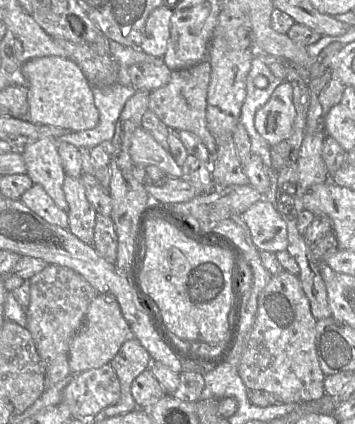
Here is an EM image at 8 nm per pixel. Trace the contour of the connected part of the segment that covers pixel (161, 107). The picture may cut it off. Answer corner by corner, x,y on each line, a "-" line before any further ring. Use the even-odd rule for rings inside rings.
208,60
182,70
171,72
168,83
150,93
148,109
173,130
186,130
197,135
213,157
217,151
217,142
208,129
207,95
211,78
211,65

